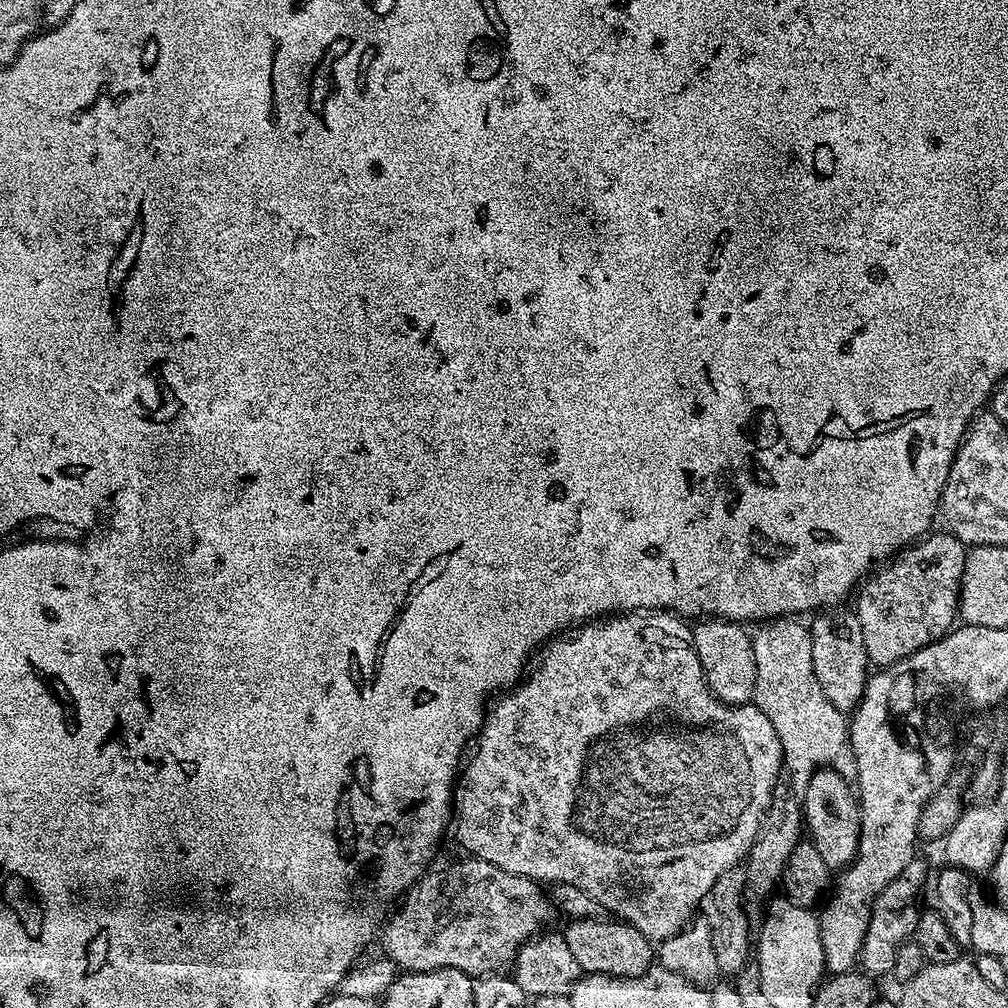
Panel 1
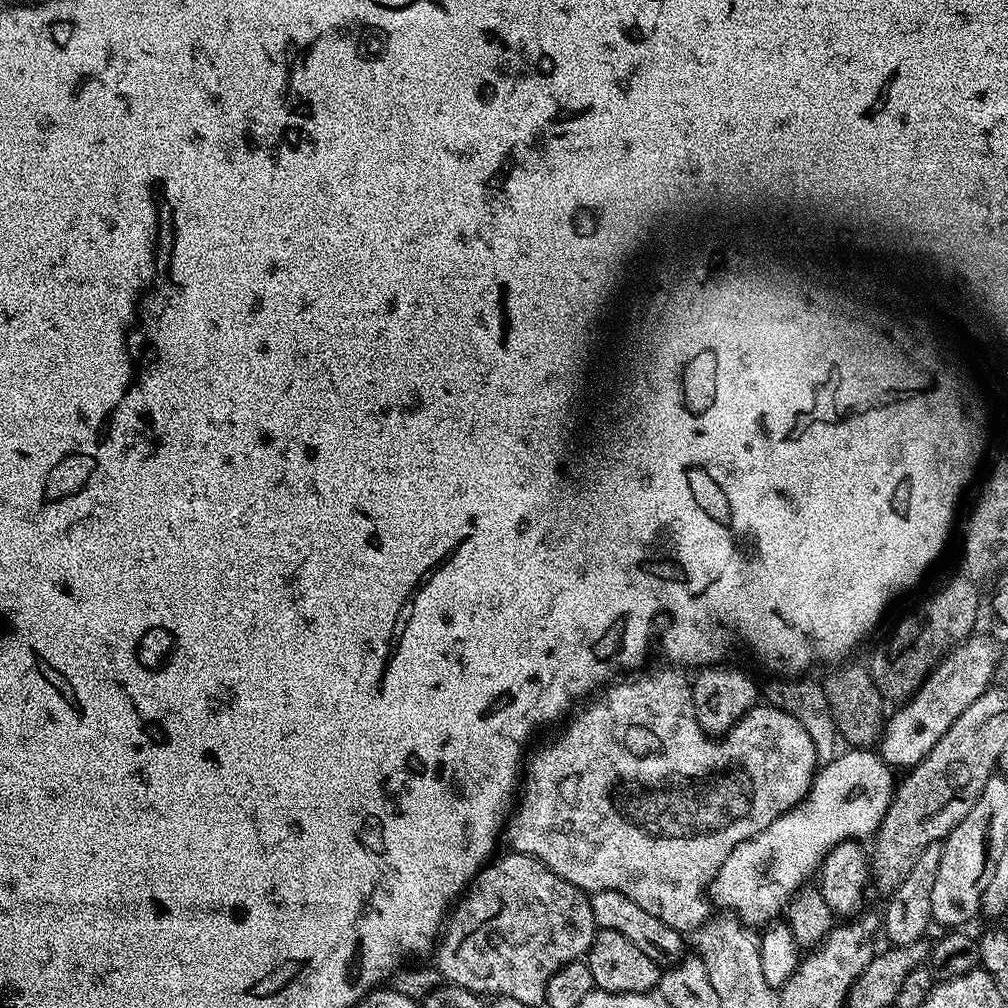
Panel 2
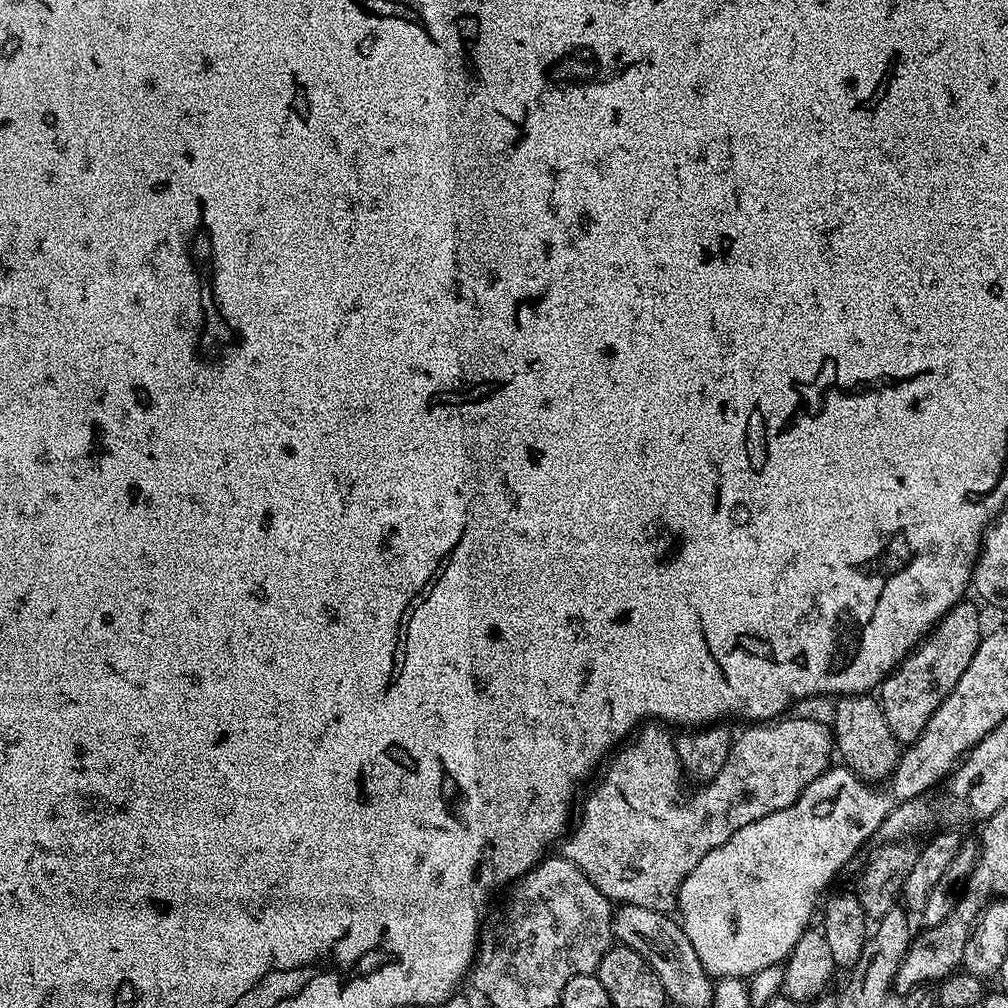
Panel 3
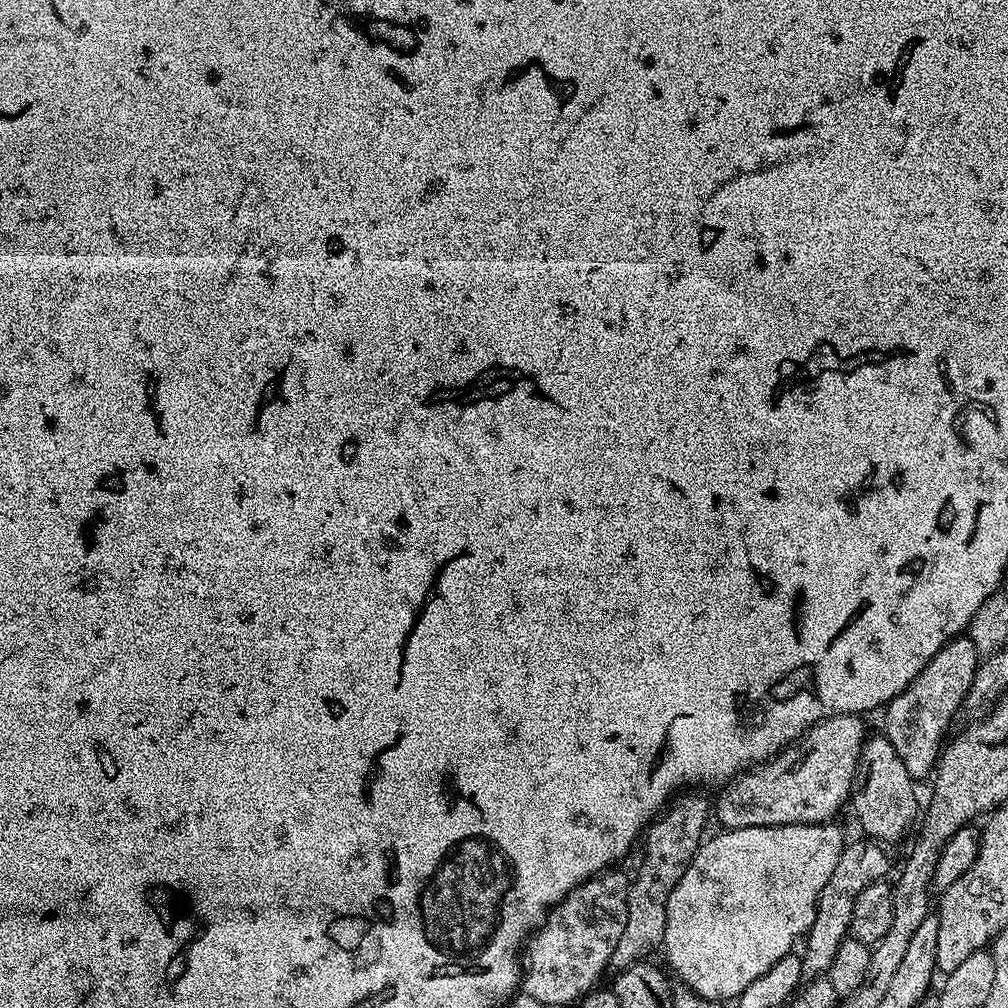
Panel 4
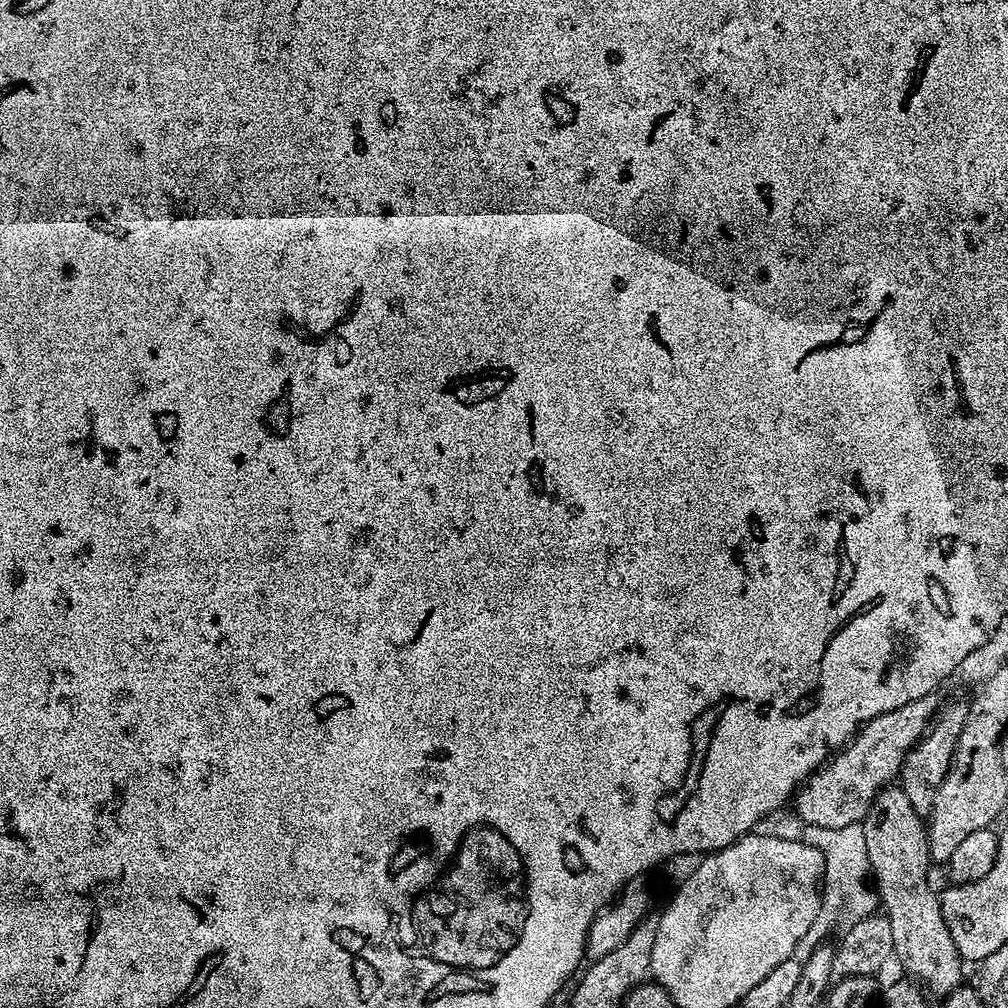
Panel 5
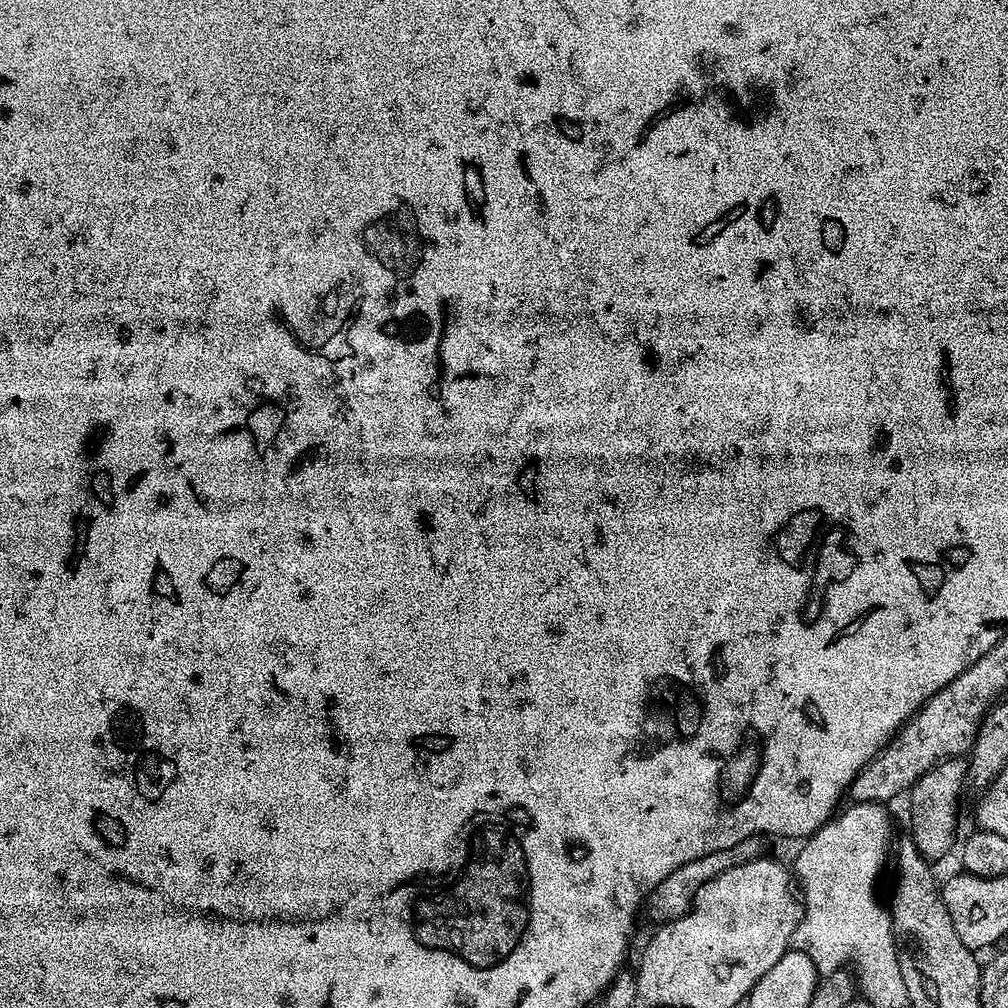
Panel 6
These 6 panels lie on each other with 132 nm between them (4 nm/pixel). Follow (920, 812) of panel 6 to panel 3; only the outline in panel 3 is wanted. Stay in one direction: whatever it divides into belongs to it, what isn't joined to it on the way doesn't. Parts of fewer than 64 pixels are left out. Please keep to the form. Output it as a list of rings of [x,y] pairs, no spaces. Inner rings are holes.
[[[965,598],[947,612],[931,632],[908,653],[907,658],[893,668],[888,676],[878,685],[878,699],[882,706],[882,714],[886,714],[886,723],[890,726],[890,734],[894,734],[901,746],[914,743],[918,734],[926,730],[926,722],[946,702],[950,690],[958,686],[958,678],[962,678],[962,670],[970,666],[970,658],[974,658],[974,650],[978,650],[982,639],[979,630],[979,612],[977,605]]]

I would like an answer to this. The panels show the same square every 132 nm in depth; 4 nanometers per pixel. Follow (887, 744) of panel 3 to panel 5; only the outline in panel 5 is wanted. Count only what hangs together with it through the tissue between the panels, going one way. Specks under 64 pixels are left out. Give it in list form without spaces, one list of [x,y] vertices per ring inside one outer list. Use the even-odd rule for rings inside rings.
[[[889,786],[872,799],[862,827],[866,834],[866,858],[874,881],[874,891],[882,905],[883,915],[890,922],[890,931],[894,934],[892,951],[895,959],[900,959],[901,966],[909,972],[905,973],[919,981],[931,995],[933,992],[937,998],[943,998],[955,988],[961,987],[963,980],[960,979],[964,976],[965,965],[958,954],[958,946],[954,946],[954,938],[950,938],[950,926],[946,926],[946,918],[942,918],[937,889],[932,889],[932,884],[928,881],[930,857],[925,817],[920,816],[914,806],[910,806],[910,798],[906,798],[903,787]]]

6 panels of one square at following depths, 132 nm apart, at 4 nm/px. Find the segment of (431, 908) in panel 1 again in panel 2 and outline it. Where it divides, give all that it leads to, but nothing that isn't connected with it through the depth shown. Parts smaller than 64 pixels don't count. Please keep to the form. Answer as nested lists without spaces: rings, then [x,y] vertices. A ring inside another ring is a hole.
[[[509,851],[507,855],[497,855],[485,864],[453,903],[446,927],[434,948],[436,968],[448,979],[445,981],[449,985],[465,988],[481,997],[505,996],[530,1006],[543,1005],[550,978],[562,970],[562,966],[587,957],[598,929],[585,893],[558,878],[541,860],[521,852]]]

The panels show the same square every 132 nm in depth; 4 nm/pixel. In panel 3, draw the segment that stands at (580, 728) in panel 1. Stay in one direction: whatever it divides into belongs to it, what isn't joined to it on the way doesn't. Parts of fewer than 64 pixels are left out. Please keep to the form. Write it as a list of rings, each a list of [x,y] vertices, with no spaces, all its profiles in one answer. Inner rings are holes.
[[[804,716],[788,719],[777,718],[745,727],[748,729],[733,739],[722,770],[718,770],[714,779],[701,783],[697,787],[700,789],[689,796],[684,793],[686,773],[676,756],[673,733],[668,733],[671,731],[663,723],[645,723],[627,743],[617,747],[603,765],[600,781],[589,790],[584,805],[581,808],[579,805],[574,827],[563,837],[562,855],[574,862],[574,866],[585,872],[590,882],[594,882],[594,886],[598,886],[598,890],[602,890],[602,894],[617,905],[633,904],[646,906],[655,912],[671,913],[677,907],[686,874],[690,874],[690,870],[694,870],[694,866],[698,866],[710,850],[722,846],[722,842],[742,830],[742,826],[750,826],[750,822],[758,822],[758,818],[766,818],[766,814],[774,814],[793,804],[810,782],[828,771],[828,759],[834,756],[831,727],[825,721],[823,724],[820,720],[807,720]]]

